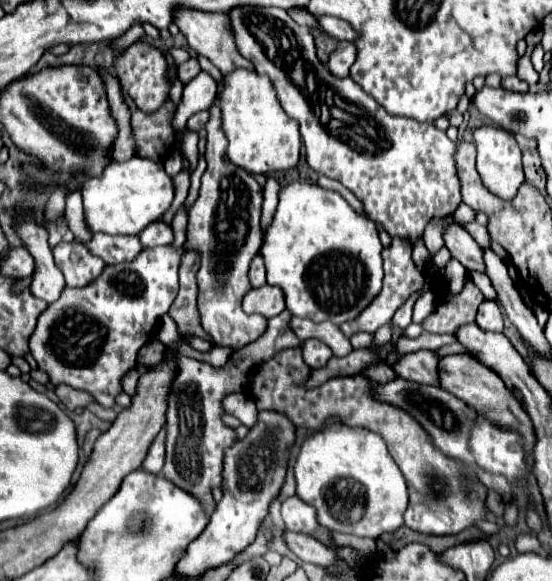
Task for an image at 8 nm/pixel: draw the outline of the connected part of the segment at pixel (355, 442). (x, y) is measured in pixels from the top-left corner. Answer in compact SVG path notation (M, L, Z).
M334 421L322 431L308 435L298 451L294 477L296 495L316 509L318 523L326 529L376 539L404 525L404 511L408 507L404 475L388 455L380 435L368 429Z

